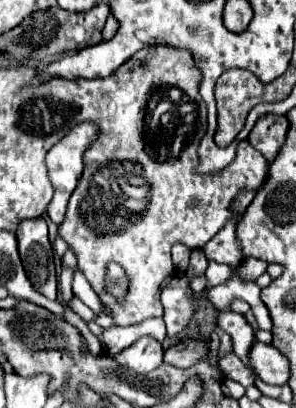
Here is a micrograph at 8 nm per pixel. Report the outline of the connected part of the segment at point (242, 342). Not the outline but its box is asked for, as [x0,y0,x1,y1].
[219,311,255,363]

